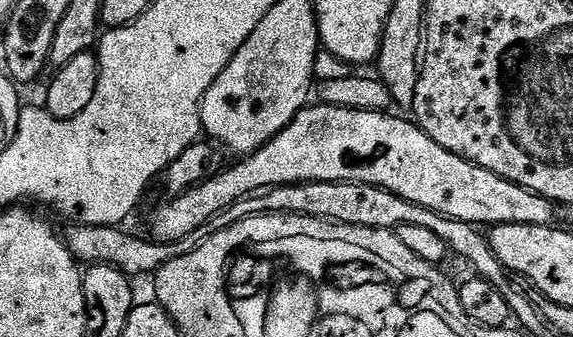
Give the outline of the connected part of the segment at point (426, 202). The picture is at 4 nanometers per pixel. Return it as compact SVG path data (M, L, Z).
M321 104L307 105L306 109L293 118L285 128L278 133L268 144L264 144L254 154L247 154L235 166L227 165L221 174L210 178L207 182L201 182L199 186L192 187L188 192L179 194L169 199L170 203L167 206L162 206L154 214L154 235L153 237L161 243L180 241L189 233L194 232L202 225L210 223L217 214L224 212L224 208L228 208L232 204L236 204L241 198L249 198L251 194L259 193L263 190L271 190L274 186L291 186L297 182L359 182L360 184L372 184L384 188L388 192L396 192L396 196L400 196L404 200L408 200L412 204L420 204L424 208L428 208L437 214L443 214L449 218L456 220L464 220L465 222L473 222L482 228L493 228L503 226L504 224L528 224L529 226L549 226L555 220L554 210L555 203L549 202L548 199L542 198L538 194L532 193L530 190L525 190L523 186L512 184L508 180L504 180L500 176L496 176L492 172L488 172L484 168L480 168L476 164L472 164L468 160L464 160L460 156L456 156L452 152L448 152L444 148L440 148L440 144L436 144L436 140L432 140L427 136L417 124L402 118L393 118L393 113L383 112L381 110L349 110L343 106L323 106Z

